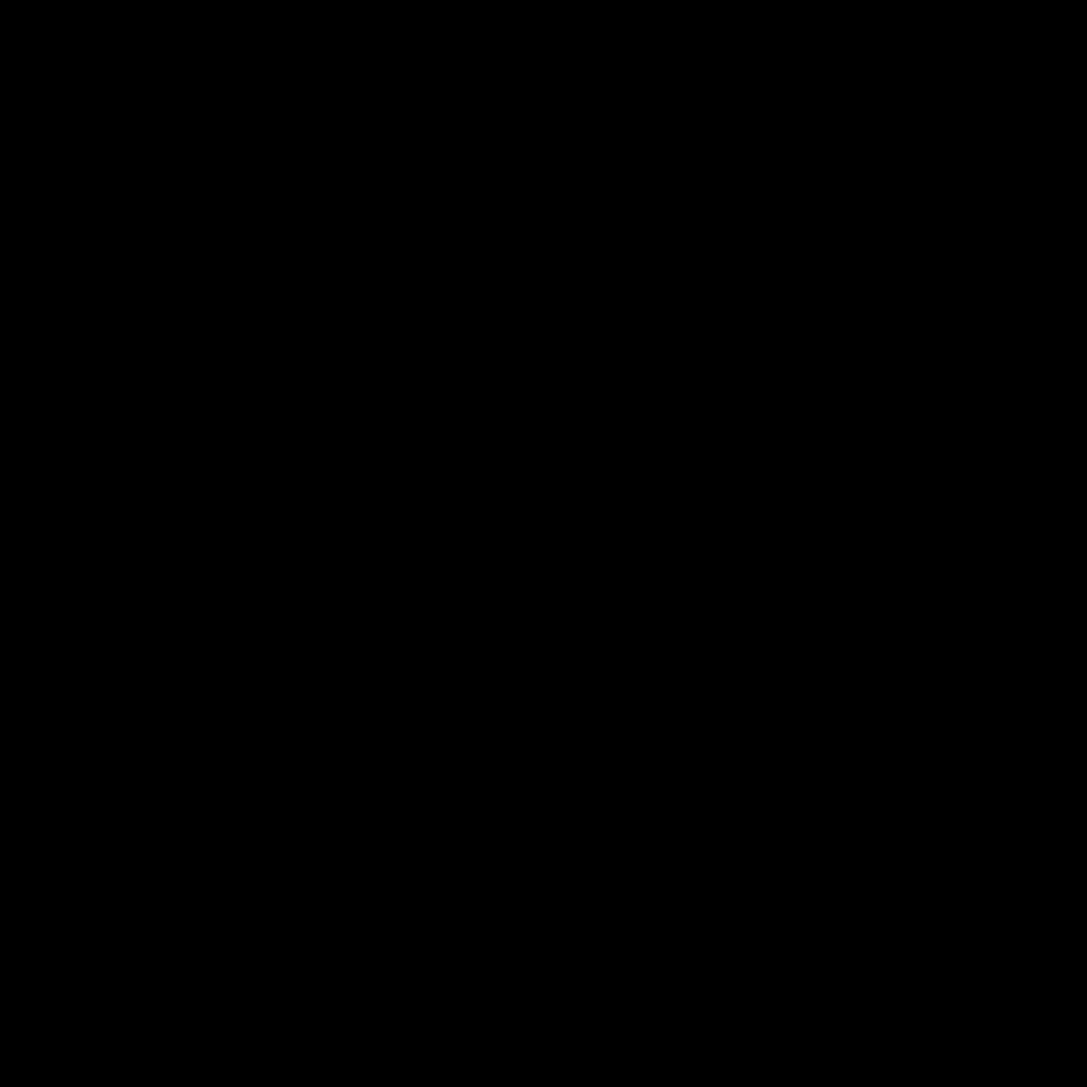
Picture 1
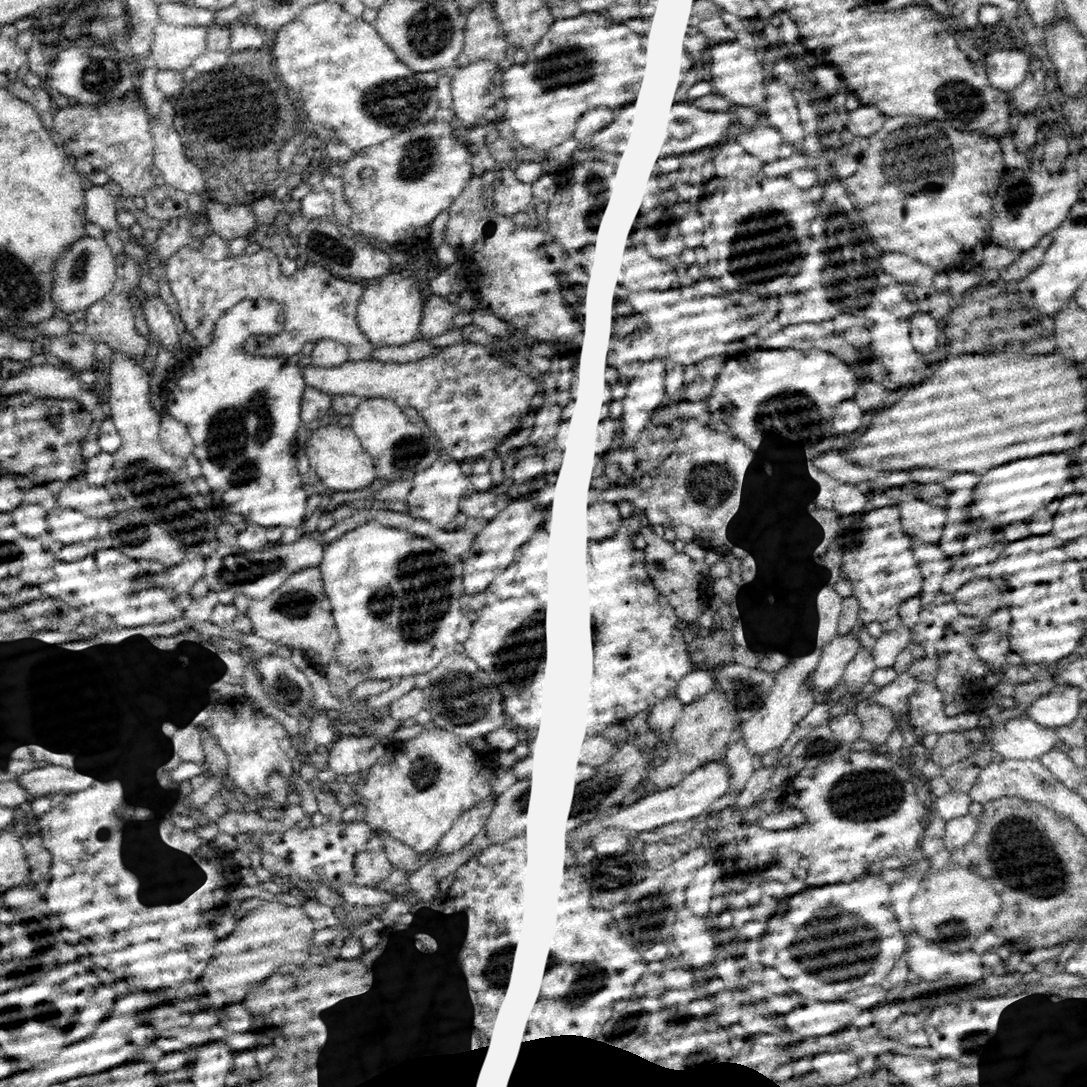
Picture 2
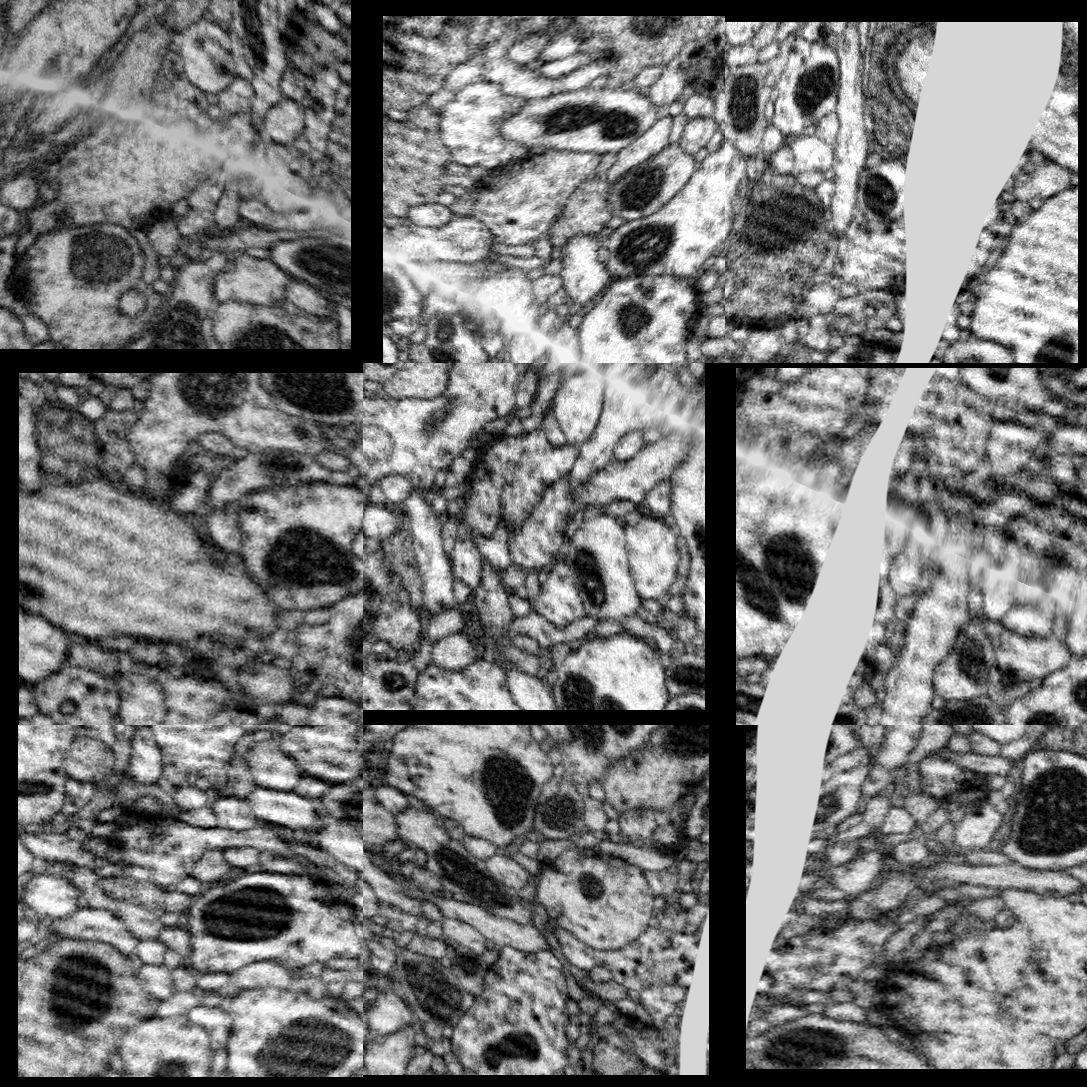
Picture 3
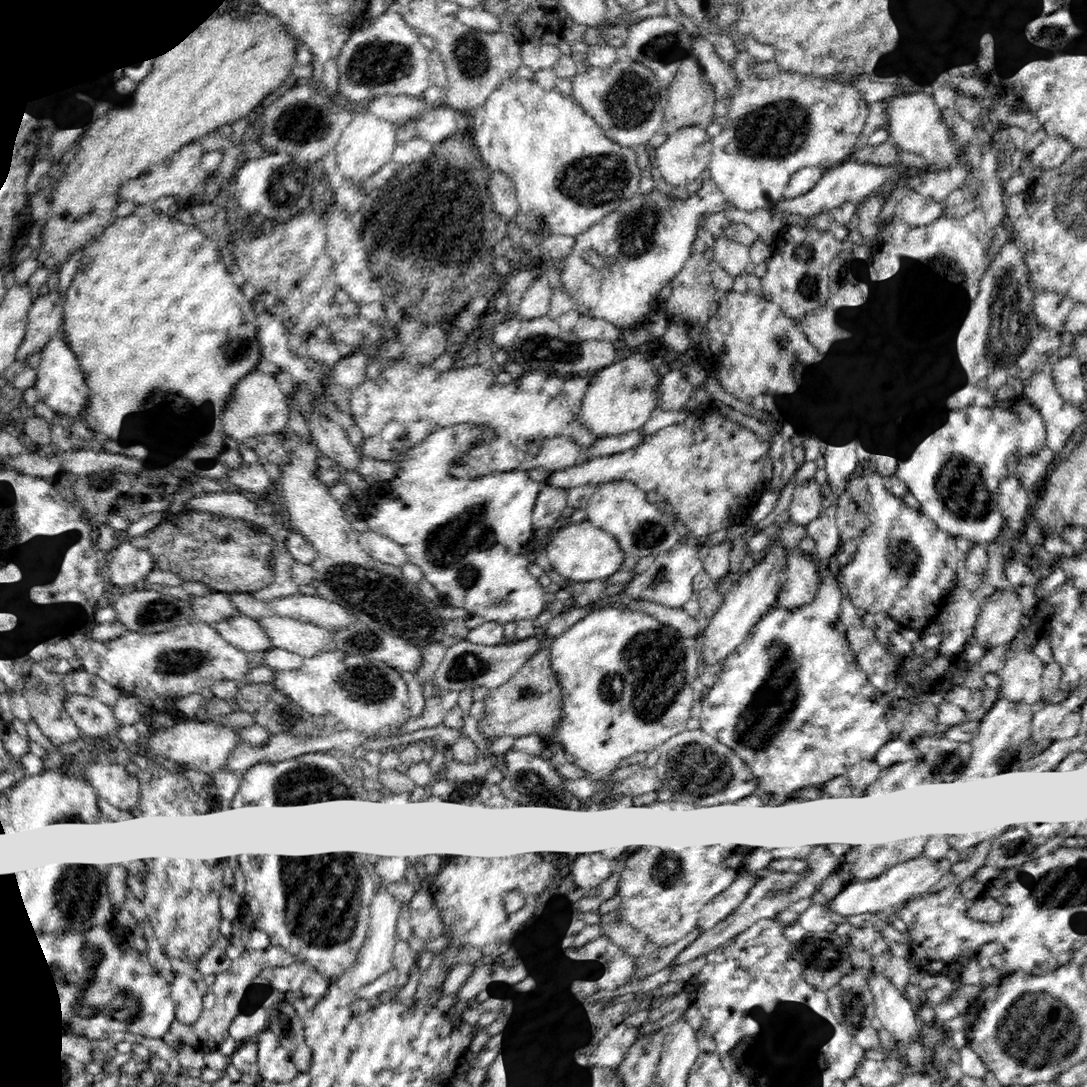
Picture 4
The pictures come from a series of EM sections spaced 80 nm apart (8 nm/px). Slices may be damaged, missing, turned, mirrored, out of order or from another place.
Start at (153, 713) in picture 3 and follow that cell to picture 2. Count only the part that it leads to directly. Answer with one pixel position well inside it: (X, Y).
(924, 522)

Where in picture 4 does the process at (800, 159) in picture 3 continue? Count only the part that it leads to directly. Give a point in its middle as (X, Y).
(365, 146)

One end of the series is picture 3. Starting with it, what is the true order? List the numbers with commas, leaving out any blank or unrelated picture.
3, 2, 4

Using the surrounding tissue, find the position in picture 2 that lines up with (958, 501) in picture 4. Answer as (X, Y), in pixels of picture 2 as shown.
(786, 429)

